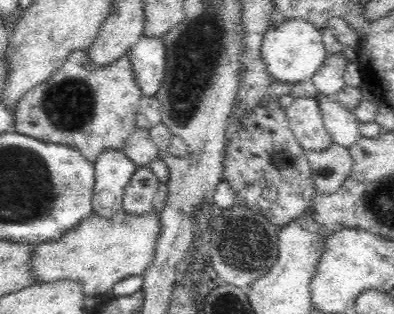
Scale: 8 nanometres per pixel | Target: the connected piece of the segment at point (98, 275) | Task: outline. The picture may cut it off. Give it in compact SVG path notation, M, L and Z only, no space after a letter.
M123 209L108 219L100 217L99 213L92 213L59 240L37 244L32 253L30 270L36 283L60 279L82 280L83 295L95 297L111 291L122 279L144 275L155 259L162 233L163 223L154 210L138 216Z

